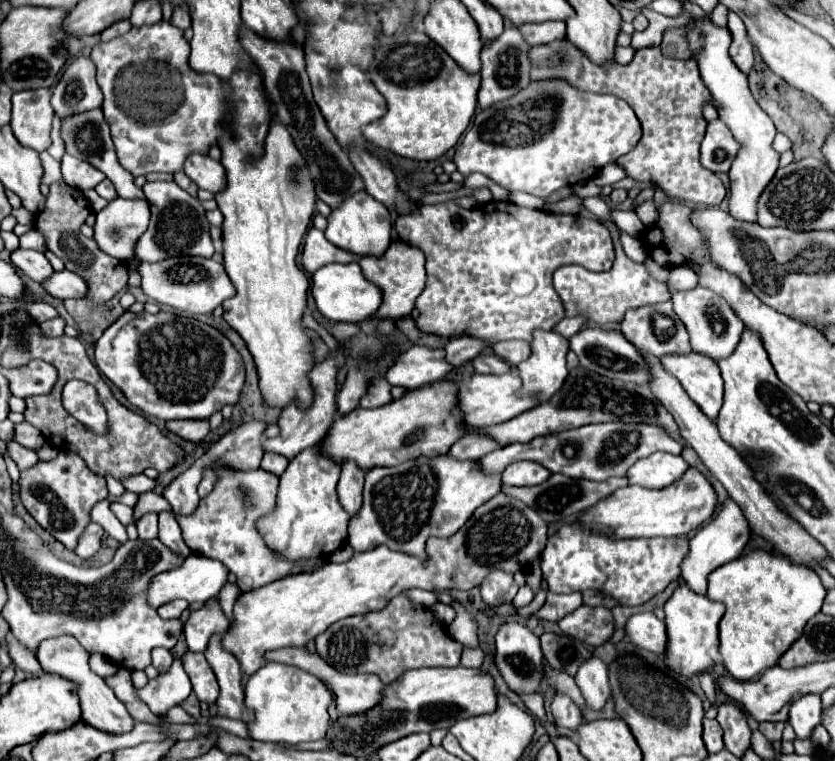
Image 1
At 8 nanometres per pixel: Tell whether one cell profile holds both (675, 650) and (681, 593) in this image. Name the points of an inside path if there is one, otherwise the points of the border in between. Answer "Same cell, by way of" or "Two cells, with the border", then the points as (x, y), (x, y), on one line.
Same cell, by way of (678, 614)

